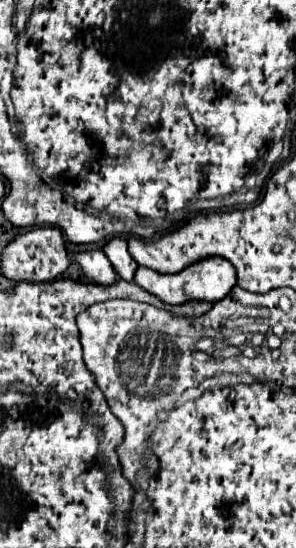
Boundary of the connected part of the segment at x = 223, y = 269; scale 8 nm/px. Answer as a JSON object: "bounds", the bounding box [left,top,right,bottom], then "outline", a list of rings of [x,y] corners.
{"bounds":[134,258,236,304],"outline":[[[204,258],[204,262],[196,262],[196,266],[190,266],[188,270],[180,270],[180,274],[170,274],[170,276],[156,274],[156,270],[140,266],[136,270],[134,282],[144,290],[152,292],[154,296],[158,296],[166,304],[184,304],[188,300],[218,302],[236,286],[236,270],[230,262],[224,262],[224,258]]]}

